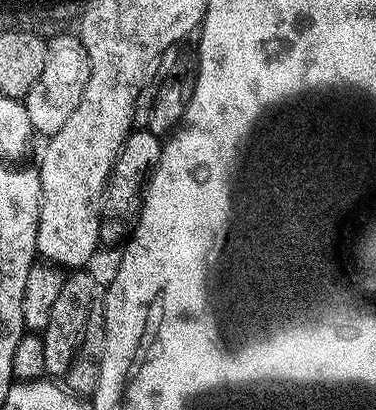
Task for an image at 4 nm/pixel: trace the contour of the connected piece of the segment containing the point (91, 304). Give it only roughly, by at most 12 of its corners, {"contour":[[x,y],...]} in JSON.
{"contour":[[63,279],[41,333],[46,376],[93,393],[106,337],[106,288]]}

